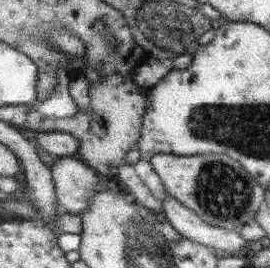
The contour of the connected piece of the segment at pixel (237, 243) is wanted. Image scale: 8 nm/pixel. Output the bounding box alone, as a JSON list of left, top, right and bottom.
[162,195,249,251]

